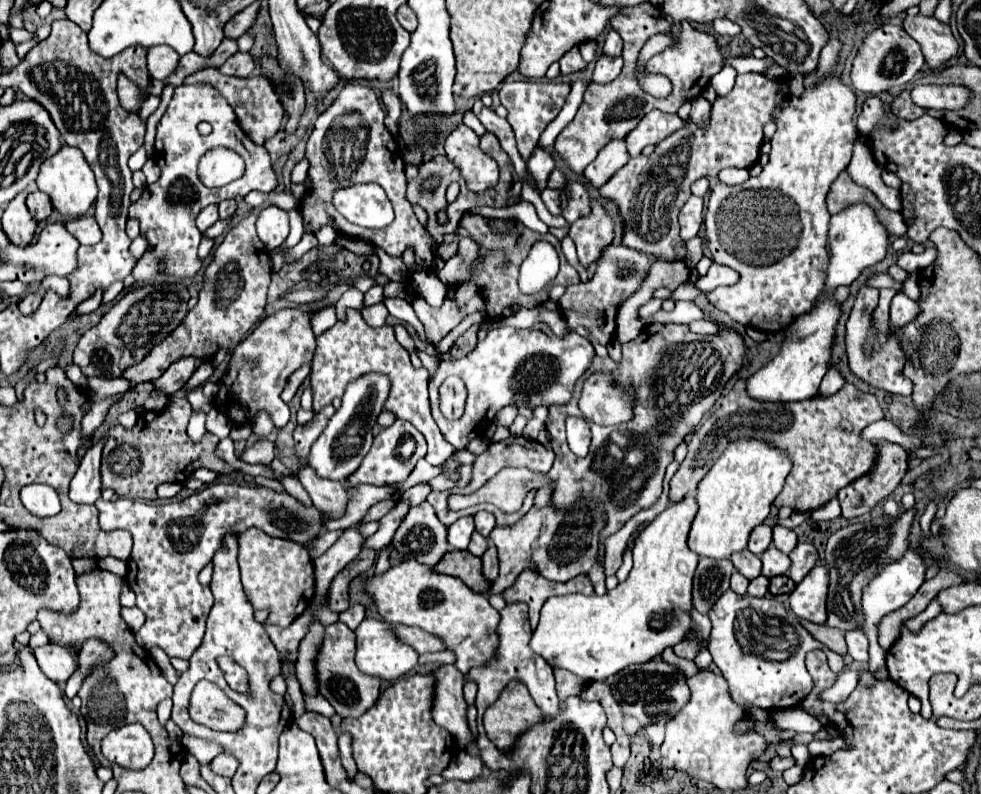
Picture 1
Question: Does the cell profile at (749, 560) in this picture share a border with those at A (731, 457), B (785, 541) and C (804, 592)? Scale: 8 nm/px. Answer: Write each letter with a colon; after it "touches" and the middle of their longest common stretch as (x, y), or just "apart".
A: touches (737, 551)
B: apart
C: apart

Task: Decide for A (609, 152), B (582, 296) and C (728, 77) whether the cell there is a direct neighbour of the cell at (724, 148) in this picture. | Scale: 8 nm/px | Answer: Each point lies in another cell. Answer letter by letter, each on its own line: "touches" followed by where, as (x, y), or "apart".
A: touches (613, 174)
B: touches (640, 250)
C: touches (731, 88)

